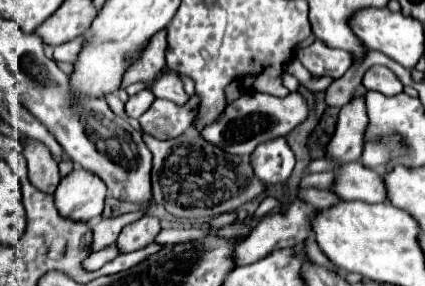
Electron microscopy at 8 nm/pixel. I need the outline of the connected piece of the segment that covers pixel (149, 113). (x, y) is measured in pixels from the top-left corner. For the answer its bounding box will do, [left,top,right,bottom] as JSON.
[139,95,199,139]

